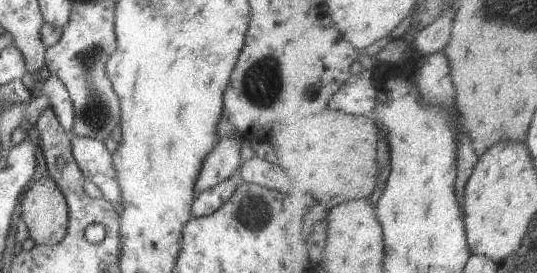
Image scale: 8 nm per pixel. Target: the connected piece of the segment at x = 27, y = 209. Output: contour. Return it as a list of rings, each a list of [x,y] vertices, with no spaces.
[[[39,178],[20,202],[19,221],[26,226],[35,245],[54,245],[66,233],[66,200],[55,181]]]

